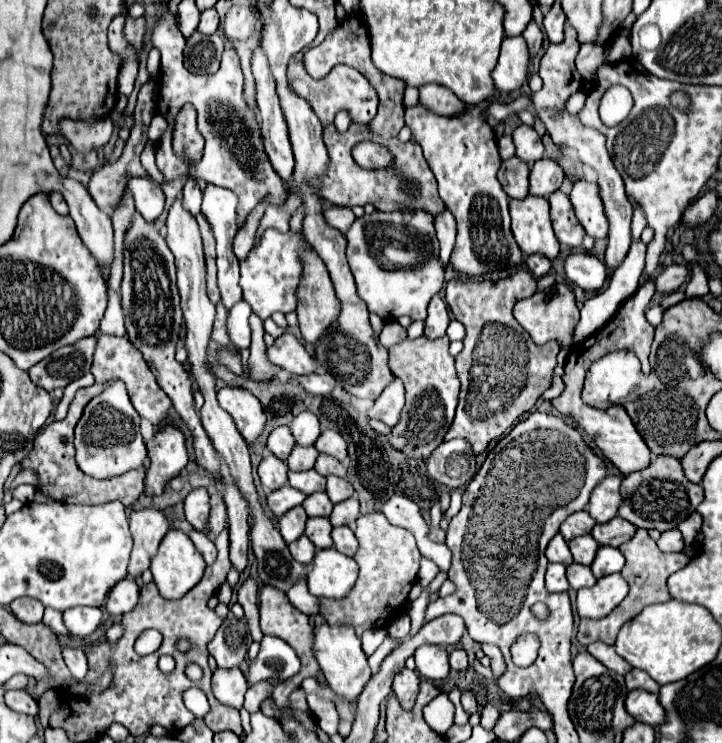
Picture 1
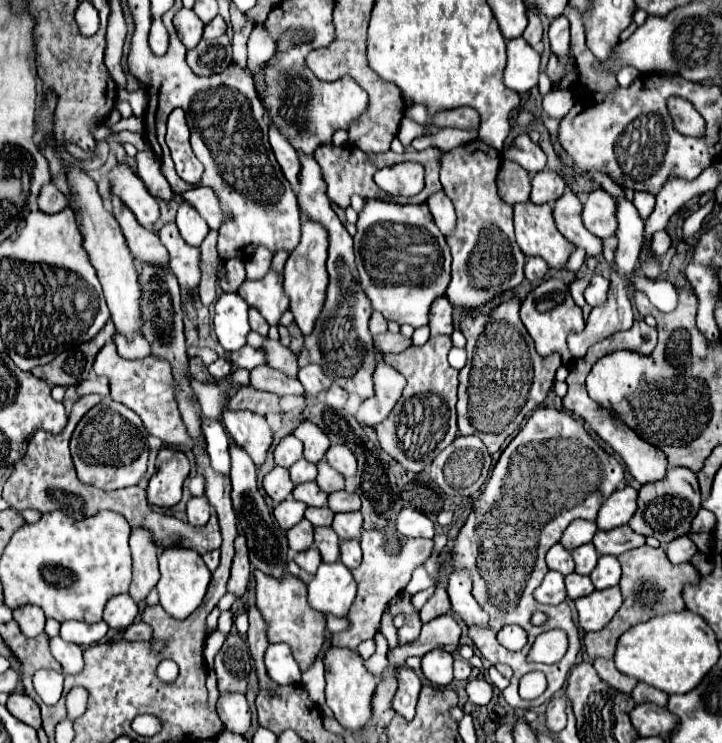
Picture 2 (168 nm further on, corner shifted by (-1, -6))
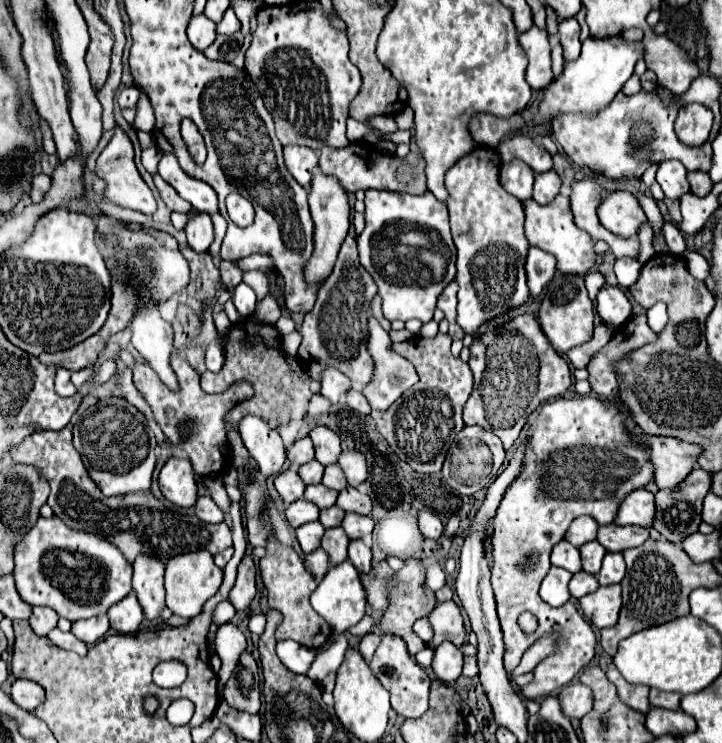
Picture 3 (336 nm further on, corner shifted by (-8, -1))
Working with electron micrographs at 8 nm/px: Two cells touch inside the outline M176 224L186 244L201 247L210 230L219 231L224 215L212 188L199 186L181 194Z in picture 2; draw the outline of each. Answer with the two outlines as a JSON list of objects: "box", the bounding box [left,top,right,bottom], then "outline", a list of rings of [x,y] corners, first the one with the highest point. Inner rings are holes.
[{"box":[181,185,224,231],"outline":[[[196,185],[192,190],[183,192],[181,199],[199,212],[210,230],[219,231],[224,215],[212,188]]]},{"box":[176,201,210,248],"outline":[[[182,201],[176,212],[176,224],[181,238],[185,240],[186,244],[195,248],[201,247],[210,231],[199,212],[185,201]]]}]

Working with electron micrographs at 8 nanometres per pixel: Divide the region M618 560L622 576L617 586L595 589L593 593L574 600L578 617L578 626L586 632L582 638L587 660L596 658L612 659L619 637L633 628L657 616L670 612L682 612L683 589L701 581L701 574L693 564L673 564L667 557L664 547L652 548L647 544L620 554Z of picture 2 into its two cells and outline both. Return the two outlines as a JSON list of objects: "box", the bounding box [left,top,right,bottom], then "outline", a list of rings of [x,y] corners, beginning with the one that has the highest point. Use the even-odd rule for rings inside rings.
[{"box":[582,544,702,660],"outline":[[[644,544],[640,548],[620,554],[618,560],[622,569],[618,586],[621,590],[623,603],[605,628],[599,631],[586,632],[584,638],[582,638],[587,660],[612,659],[619,637],[626,630],[663,614],[682,612],[685,608],[682,598],[684,587],[697,584],[702,578],[693,564],[673,564],[670,562],[663,546],[652,548]]]},{"box":[574,586,623,632],"outline":[[[619,586],[595,589],[593,593],[574,600],[578,617],[578,626],[585,632],[599,631],[605,628],[623,603]]]}]

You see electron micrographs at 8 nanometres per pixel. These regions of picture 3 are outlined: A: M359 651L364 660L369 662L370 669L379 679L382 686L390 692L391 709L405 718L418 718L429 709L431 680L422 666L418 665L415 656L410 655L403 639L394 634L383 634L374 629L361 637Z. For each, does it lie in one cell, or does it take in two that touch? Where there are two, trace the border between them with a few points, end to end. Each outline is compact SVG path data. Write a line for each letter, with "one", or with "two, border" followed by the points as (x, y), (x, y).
A: two, border (383, 634), (376, 648), (369, 661)

